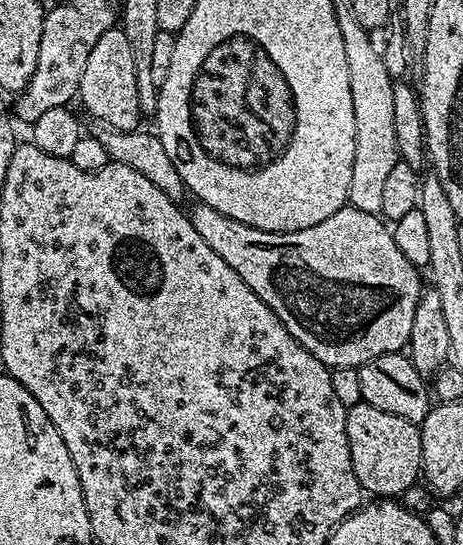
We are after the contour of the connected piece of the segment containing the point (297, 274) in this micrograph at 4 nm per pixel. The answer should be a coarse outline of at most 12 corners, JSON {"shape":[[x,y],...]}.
{"shape":[[381,215],[192,226],[327,368],[409,345],[424,280]]}

